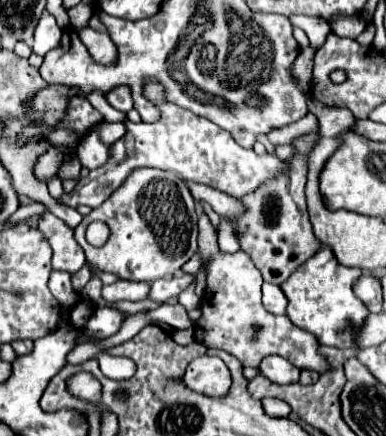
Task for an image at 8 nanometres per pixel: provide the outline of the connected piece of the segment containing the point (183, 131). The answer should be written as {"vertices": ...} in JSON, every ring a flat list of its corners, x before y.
{"vertices":[[148,79,144,83,144,93,148,101,156,103,156,107,160,109,160,121,156,123,124,121,128,133,122,139,118,139,114,145,110,145,110,161,90,171,86,179,80,179,74,191,60,199,62,203,70,207,80,207,80,205,98,207,120,187,120,183,126,181,126,175,130,175,130,171,138,167,168,169,168,171,178,173,184,179,210,185,238,199,254,191,262,181,276,175,284,167,284,161,272,155,256,155,252,149,242,149,218,125,210,123,204,117,194,115,192,111,178,107,176,103,170,103,164,95,164,87,156,79]]}

